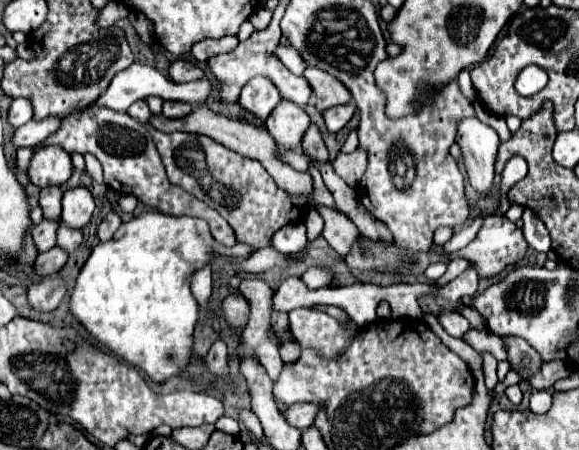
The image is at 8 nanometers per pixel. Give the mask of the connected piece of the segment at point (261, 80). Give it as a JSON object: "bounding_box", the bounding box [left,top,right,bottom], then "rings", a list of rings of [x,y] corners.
{"bounding_box":[239,77,281,123],"rings":[[[253,77],[241,91],[239,105],[249,111],[253,117],[257,117],[261,123],[269,117],[269,113],[277,107],[281,101],[279,91],[275,85],[265,77]]]}

